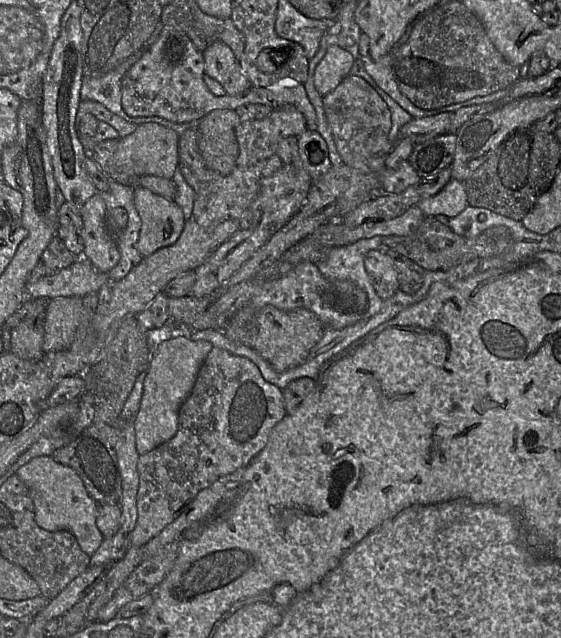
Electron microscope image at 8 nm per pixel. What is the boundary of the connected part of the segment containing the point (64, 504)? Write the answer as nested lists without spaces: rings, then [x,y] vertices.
[[[39,456],[20,467],[16,474],[30,491],[37,525],[49,532],[71,532],[78,541],[81,550],[91,557],[100,547],[104,537],[96,525],[97,503],[89,496],[76,471],[69,466],[60,464],[52,456]]]

